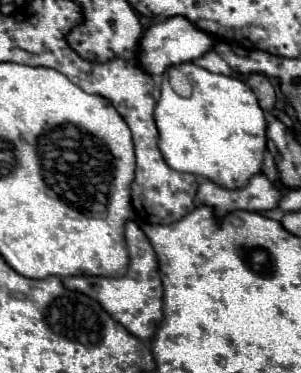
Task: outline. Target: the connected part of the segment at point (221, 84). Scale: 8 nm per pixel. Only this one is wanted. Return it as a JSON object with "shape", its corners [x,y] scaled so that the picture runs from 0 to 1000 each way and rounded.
{"shape":[[[645,166],[558,182],[558,209],[565,209],[565,225],[545,209],[538,257],[512,295],[512,316],[532,354],[532,408],[545,429],[558,434],[558,445],[591,461],[678,472],[744,504],[811,504],[811,493],[824,493],[831,477],[864,461],[877,397],[884,397],[880,300],[870,300],[850,252],[797,209],[691,193],[651,177]]]}

